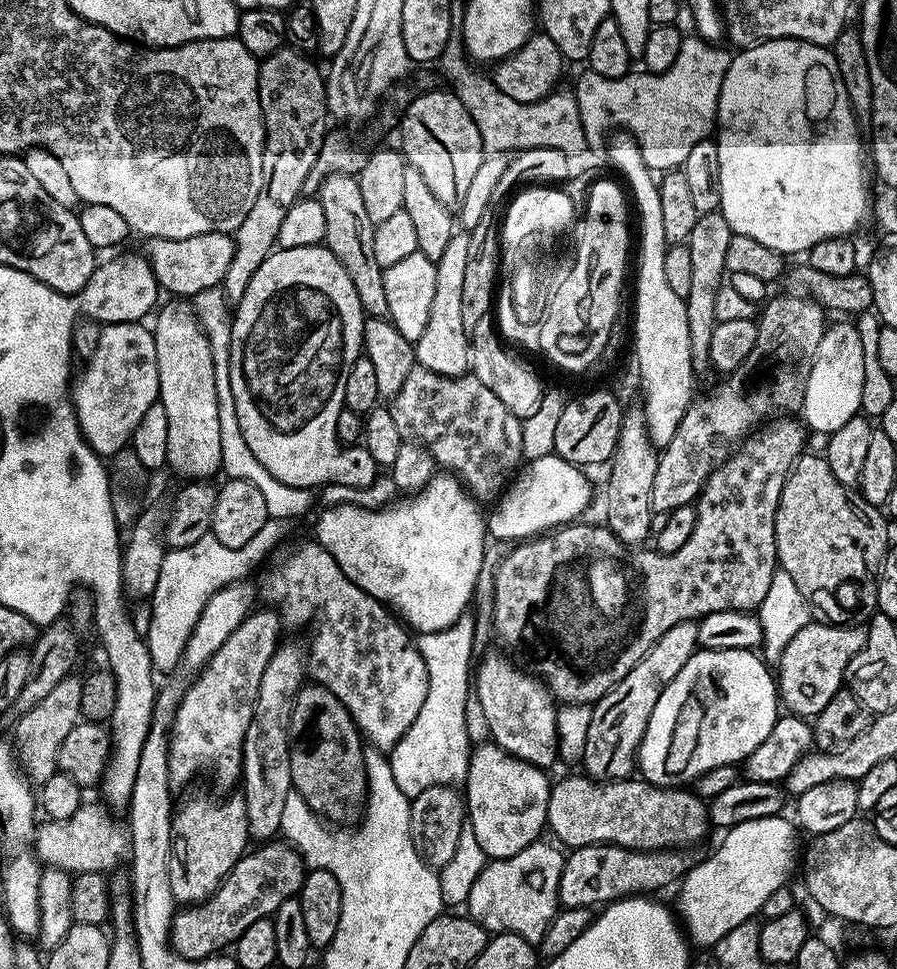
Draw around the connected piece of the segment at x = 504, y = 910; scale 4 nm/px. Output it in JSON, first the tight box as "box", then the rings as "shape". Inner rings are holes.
{"box":[466,843,565,946],"shape":[[[544,843],[526,846],[526,850],[518,850],[518,854],[505,860],[489,859],[475,878],[467,898],[466,912],[484,927],[485,932],[513,932],[526,938],[533,946],[539,945],[561,907],[558,886],[565,858],[565,853],[555,843]]]}

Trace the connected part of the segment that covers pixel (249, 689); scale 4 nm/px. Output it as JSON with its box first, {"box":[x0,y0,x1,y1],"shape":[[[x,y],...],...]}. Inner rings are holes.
{"box":[168,611,282,788],"shape":[[[253,611],[245,616],[244,621],[236,627],[234,634],[218,646],[218,650],[206,662],[206,666],[197,671],[194,679],[185,687],[183,696],[172,715],[172,727],[168,741],[168,769],[170,784],[188,784],[199,772],[209,772],[216,779],[220,788],[237,787],[243,769],[243,742],[246,738],[247,727],[254,717],[255,699],[258,698],[259,682],[265,673],[267,663],[281,643],[280,628],[282,621],[279,611]]]}

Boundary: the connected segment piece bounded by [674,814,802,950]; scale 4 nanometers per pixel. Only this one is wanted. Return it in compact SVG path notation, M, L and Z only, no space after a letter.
M784 814L762 817L757 820L742 822L740 825L727 829L723 833L724 841L717 852L712 852L704 861L693 863L692 868L683 880L679 881L680 893L676 896L675 911L678 919L691 943L701 944L701 949L707 950L717 944L730 930L749 923L763 910L763 903L774 891L789 883L788 875L797 871L798 861L802 856L801 833L797 825L788 821Z

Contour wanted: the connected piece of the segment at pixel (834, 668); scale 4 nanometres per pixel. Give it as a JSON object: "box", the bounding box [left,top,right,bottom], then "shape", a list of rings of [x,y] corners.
{"box":[778,622,867,718],"shape":[[[810,622],[806,626],[802,626],[802,630],[798,630],[798,634],[794,634],[794,638],[790,638],[790,646],[786,646],[786,650],[781,654],[778,661],[778,667],[780,667],[780,676],[778,672],[778,696],[783,707],[785,704],[788,707],[785,709],[791,715],[805,718],[815,718],[819,716],[822,710],[826,710],[830,698],[834,698],[834,694],[841,691],[850,662],[854,658],[854,654],[858,654],[858,650],[862,650],[867,633],[867,627],[858,624]]]}

